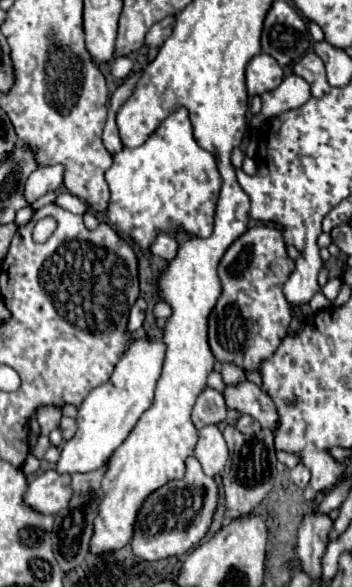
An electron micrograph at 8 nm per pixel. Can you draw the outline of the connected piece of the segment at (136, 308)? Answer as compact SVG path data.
M138 298L136 304L132 306L130 310L130 318L128 318L128 332L134 332L142 326L144 322L144 312L146 312L146 300L144 298Z

